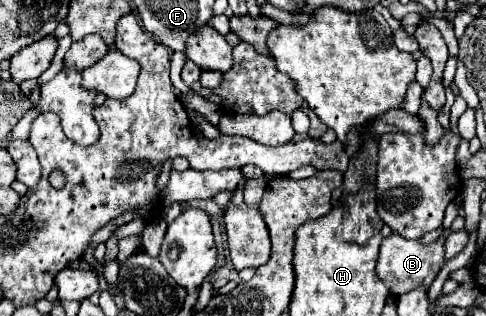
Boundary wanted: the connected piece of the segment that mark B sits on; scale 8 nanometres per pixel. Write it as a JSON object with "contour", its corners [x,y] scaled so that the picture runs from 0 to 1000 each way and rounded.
{"contour":[[[807,734],[782,772],[782,810],[778,810],[778,835],[774,835],[774,867],[794,899],[802,930],[811,930],[811,937],[827,937],[827,930],[844,924],[848,911],[881,918],[889,905],[897,867],[914,842],[914,785],[918,785],[914,753],[901,753],[901,759],[885,766],[885,772],[868,772],[864,759],[840,759],[831,747]]]}

